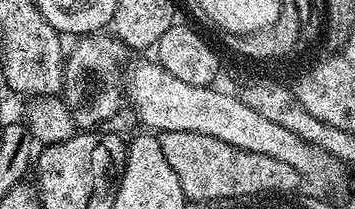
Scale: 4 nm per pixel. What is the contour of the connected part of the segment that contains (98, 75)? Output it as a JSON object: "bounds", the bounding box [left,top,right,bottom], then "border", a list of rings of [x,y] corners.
{"bounds":[62,33,126,129],"border":[[[108,33],[86,35],[73,43],[76,44],[70,47],[66,55],[66,86],[62,95],[73,108],[79,109],[84,103],[85,111],[75,112],[76,121],[81,128],[92,129],[97,126],[95,123],[106,122],[108,115],[116,111],[115,103],[122,99],[122,79],[119,74],[116,76],[116,62],[126,54],[126,48],[119,39]]]}

